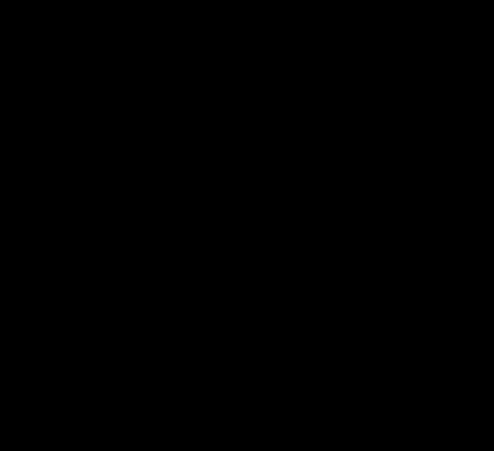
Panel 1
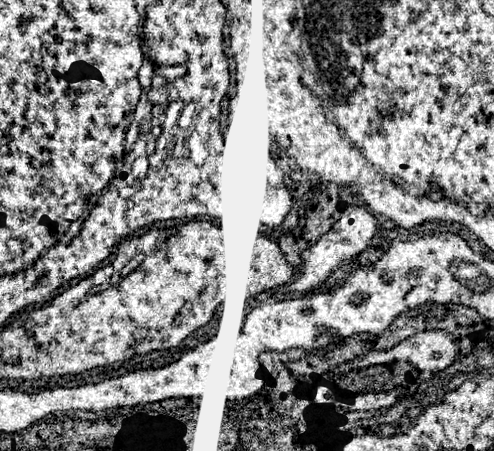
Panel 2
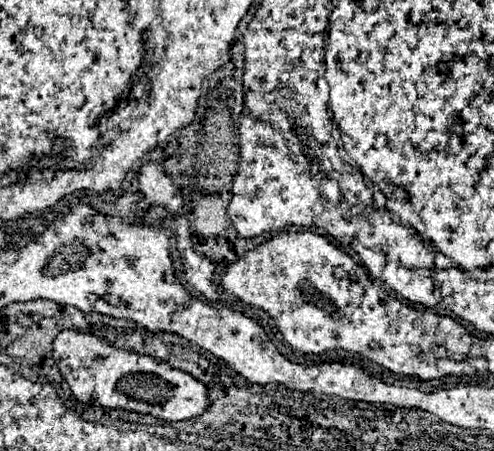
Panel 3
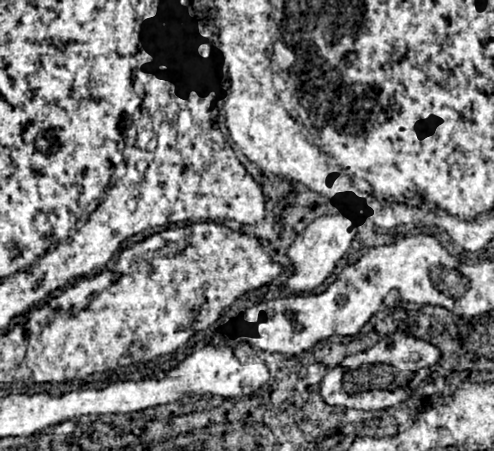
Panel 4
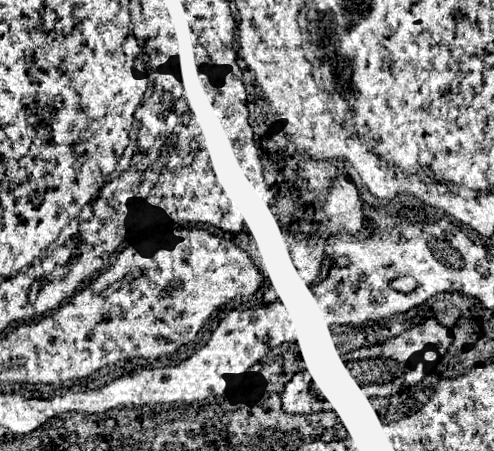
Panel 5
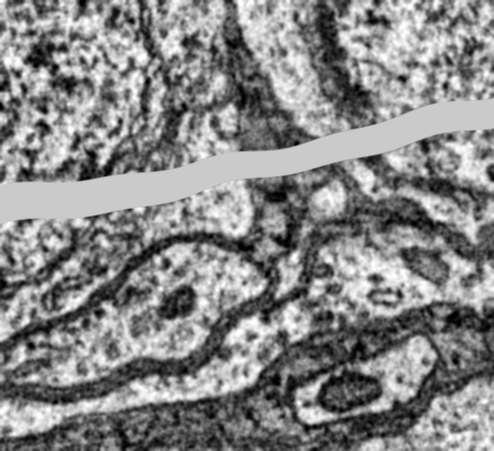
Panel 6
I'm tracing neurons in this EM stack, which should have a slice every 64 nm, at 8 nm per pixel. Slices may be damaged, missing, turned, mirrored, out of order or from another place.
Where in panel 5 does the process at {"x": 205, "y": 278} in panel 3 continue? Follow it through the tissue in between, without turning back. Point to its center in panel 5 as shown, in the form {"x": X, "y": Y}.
{"x": 306, "y": 262}

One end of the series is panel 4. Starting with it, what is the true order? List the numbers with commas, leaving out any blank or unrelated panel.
4, 2, 5, 6, 3

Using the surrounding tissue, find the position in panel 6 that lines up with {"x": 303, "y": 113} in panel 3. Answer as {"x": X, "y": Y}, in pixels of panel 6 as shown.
{"x": 172, "y": 93}

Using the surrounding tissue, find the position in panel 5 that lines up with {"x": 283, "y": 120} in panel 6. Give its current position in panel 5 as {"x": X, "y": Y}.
{"x": 295, "y": 130}

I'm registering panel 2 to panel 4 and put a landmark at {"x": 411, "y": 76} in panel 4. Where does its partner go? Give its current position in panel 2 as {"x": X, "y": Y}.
{"x": 433, "y": 76}

